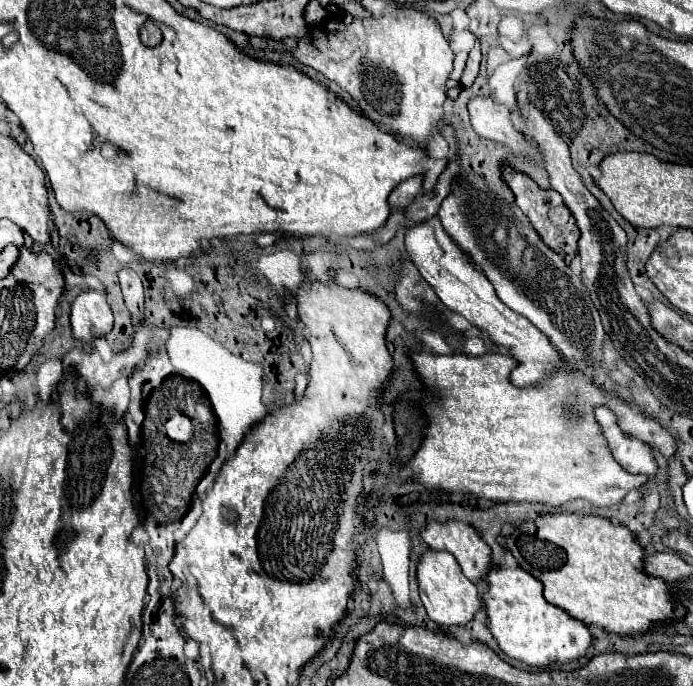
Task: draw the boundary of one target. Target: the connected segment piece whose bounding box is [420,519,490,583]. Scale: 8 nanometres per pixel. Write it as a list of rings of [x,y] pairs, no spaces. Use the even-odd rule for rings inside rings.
[[[458,519],[430,521],[420,537],[428,547],[452,553],[462,567],[462,573],[472,583],[486,577],[490,565],[490,547],[472,525]]]

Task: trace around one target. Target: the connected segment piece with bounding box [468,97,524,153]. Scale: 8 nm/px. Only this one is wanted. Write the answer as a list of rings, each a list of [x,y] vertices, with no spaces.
[[[474,97],[468,103],[470,119],[474,121],[474,131],[486,139],[500,141],[514,153],[524,151],[518,143],[520,133],[512,123],[512,113],[506,105],[492,101],[490,97]]]

